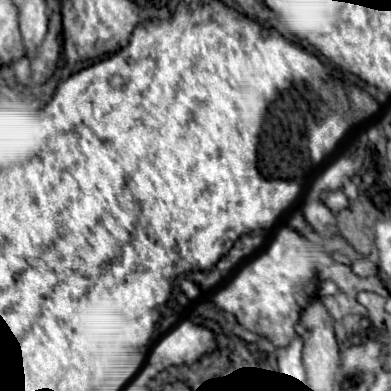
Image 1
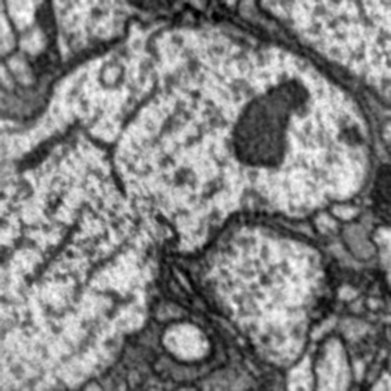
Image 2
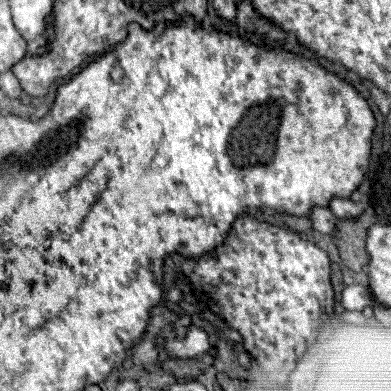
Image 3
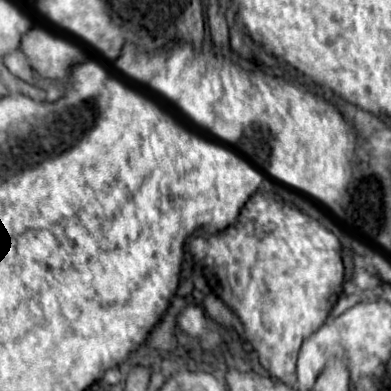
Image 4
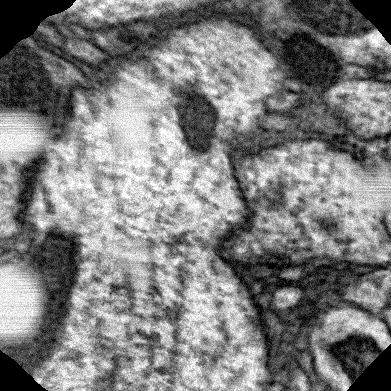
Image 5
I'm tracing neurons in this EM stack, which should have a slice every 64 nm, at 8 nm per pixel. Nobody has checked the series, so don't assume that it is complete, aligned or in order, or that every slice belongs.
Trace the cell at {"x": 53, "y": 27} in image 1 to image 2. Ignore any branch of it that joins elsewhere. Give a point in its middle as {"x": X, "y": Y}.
{"x": 36, "y": 41}

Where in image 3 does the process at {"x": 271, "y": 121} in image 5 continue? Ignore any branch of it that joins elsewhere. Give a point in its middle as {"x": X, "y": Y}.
{"x": 323, "y": 222}

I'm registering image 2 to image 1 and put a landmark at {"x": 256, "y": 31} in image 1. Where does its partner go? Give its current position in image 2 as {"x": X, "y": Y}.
{"x": 258, "y": 38}

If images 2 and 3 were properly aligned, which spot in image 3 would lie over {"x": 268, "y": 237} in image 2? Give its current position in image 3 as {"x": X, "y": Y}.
{"x": 276, "y": 239}

